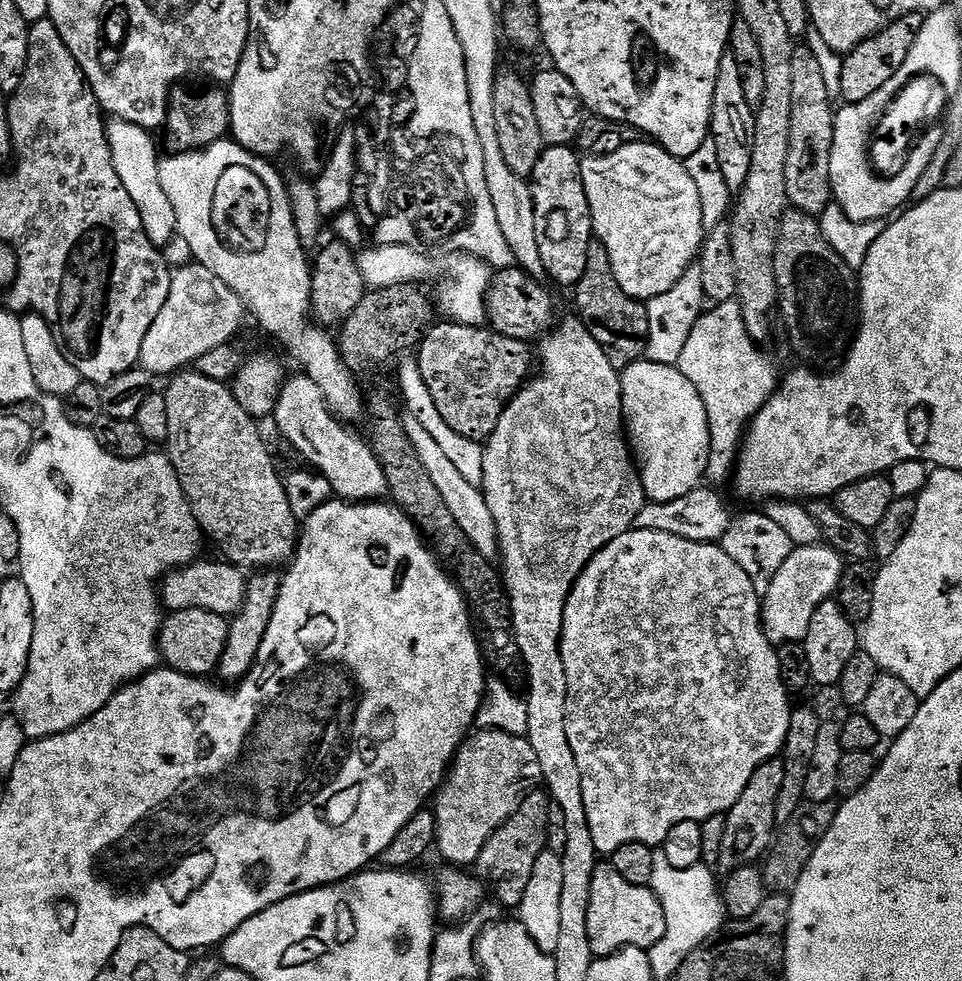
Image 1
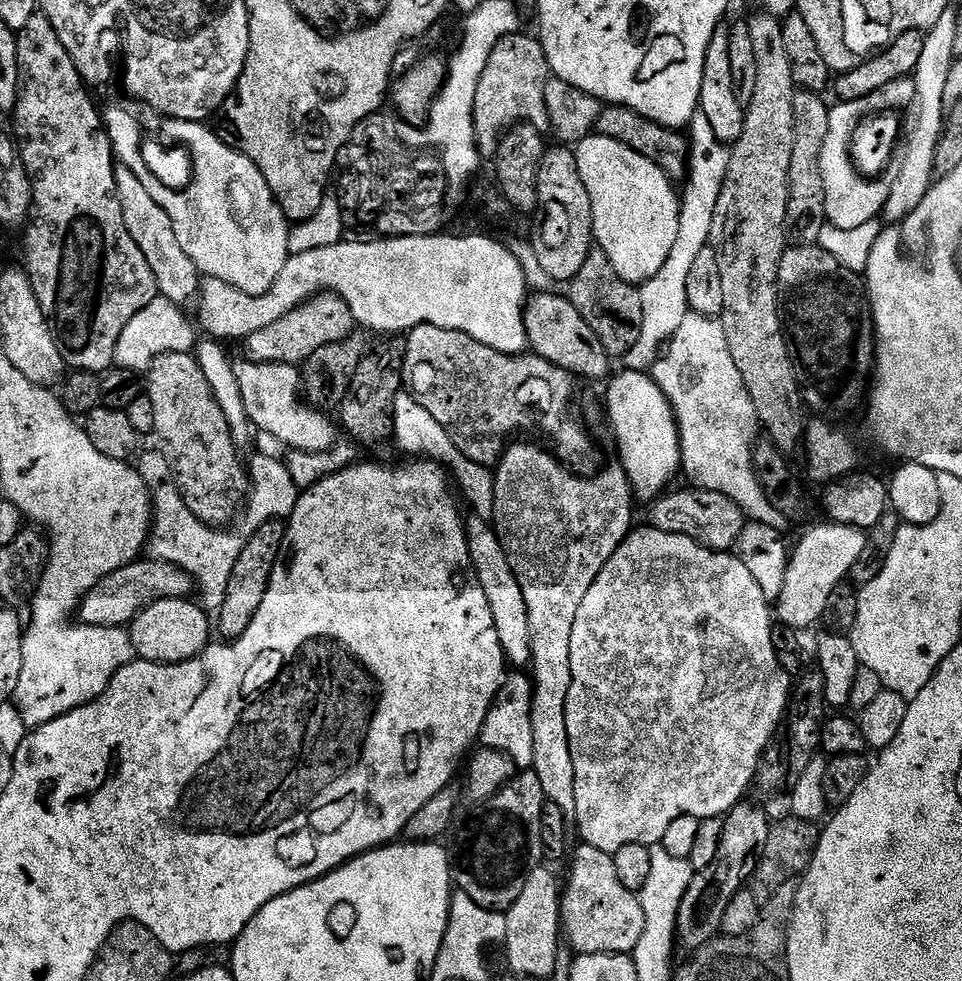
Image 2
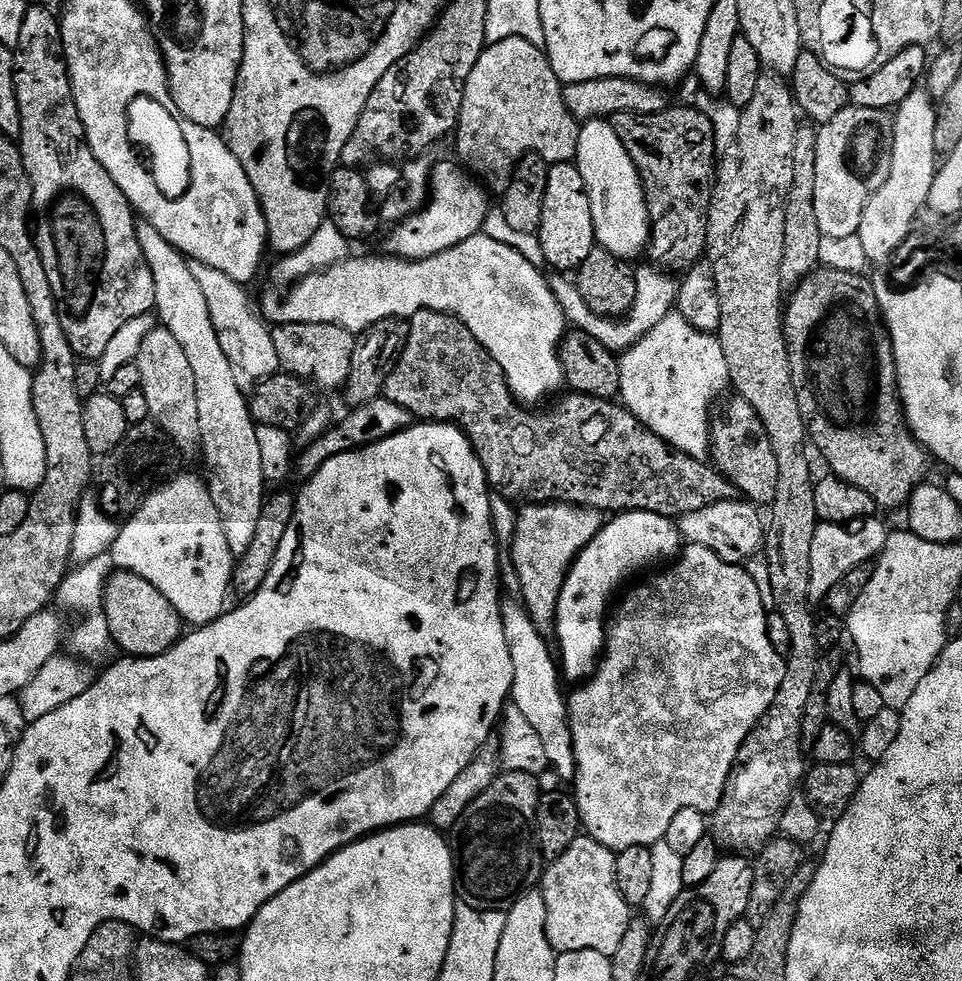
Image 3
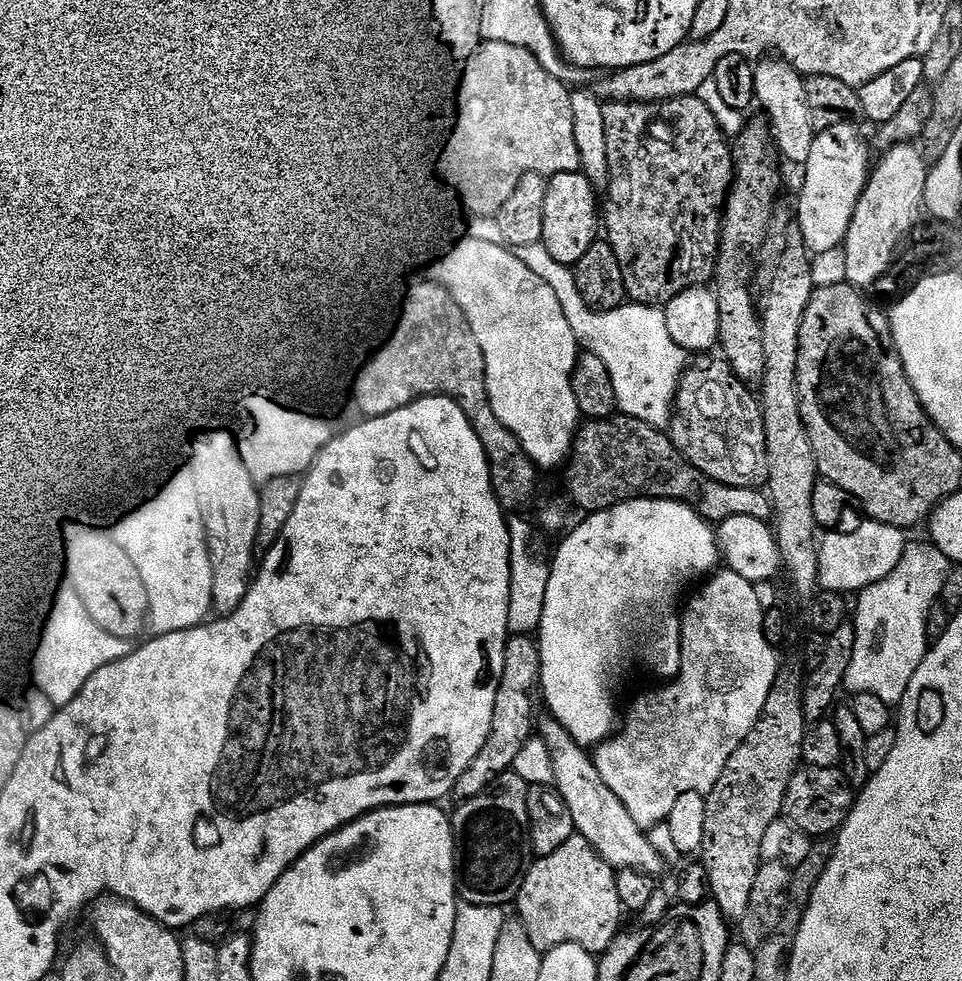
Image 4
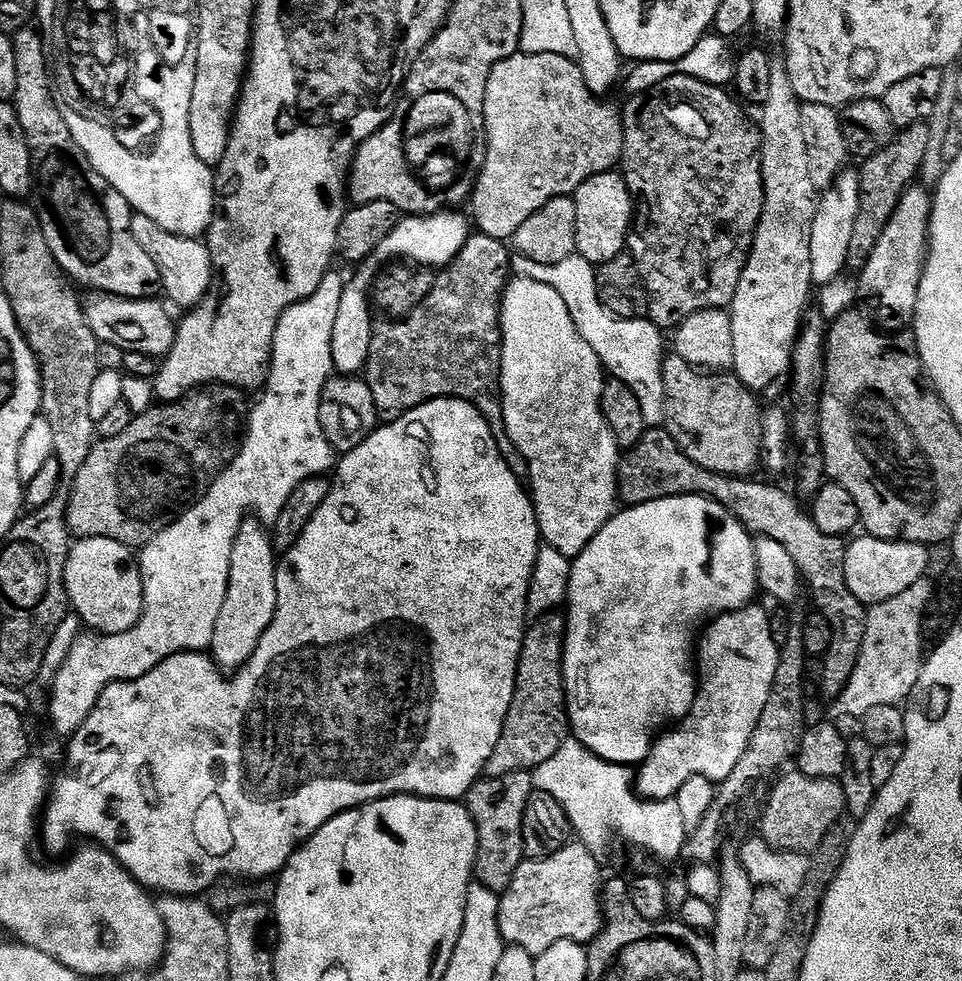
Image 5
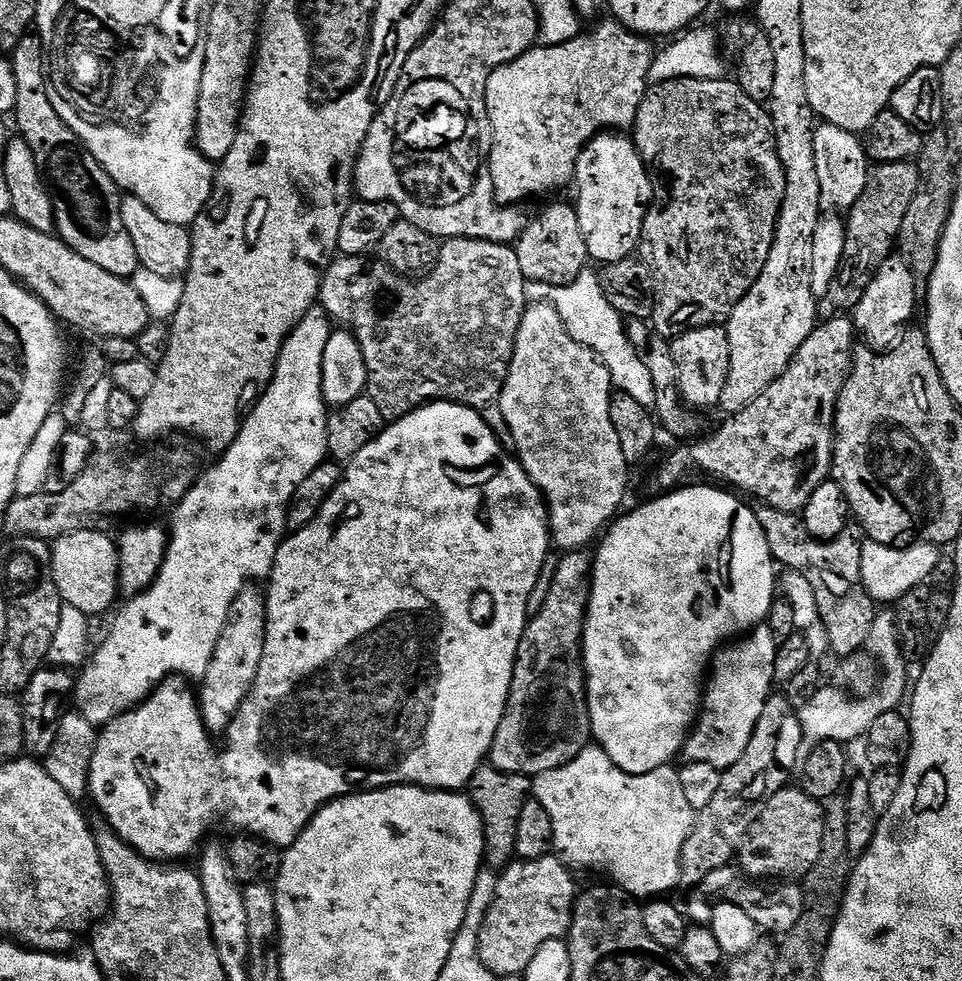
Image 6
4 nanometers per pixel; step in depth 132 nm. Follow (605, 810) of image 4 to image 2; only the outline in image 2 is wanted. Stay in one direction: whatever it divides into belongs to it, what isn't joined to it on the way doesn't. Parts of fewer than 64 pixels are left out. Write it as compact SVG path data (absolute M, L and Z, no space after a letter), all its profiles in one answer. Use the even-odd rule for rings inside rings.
M475 514L467 517L466 527L472 565L478 574L478 582L482 582L486 602L490 602L490 614L494 614L494 630L498 630L498 642L504 651L504 659L511 667L512 664L516 667L513 669L527 669L532 663L530 614L526 610L526 598L522 595L522 586L518 586L514 570L510 570L510 558L506 558L500 534L489 521Z

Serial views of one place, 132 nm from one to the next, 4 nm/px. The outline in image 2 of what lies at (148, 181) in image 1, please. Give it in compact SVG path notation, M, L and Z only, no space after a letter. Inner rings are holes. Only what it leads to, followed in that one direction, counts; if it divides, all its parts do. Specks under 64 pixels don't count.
M117 167L116 189L118 202L122 202L126 230L130 230L130 238L138 242L138 250L146 254L146 262L150 262L150 270L154 270L159 295L179 306L186 305L187 300L195 301L201 290L202 273L194 266L190 254L186 254L186 250L182 250L182 245L178 243L170 214L166 214L166 210L162 210L162 206L150 198L146 186L142 186L142 182L138 182L138 178L128 168Z

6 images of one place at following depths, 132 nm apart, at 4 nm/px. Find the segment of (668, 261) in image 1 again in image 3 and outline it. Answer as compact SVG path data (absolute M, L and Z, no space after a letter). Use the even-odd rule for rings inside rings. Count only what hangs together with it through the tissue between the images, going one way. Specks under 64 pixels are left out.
M586 120L581 123L574 163L582 174L582 182L586 186L590 198L590 214L594 218L594 234L597 245L610 250L610 254L614 254L618 258L629 262L635 261L635 256L639 252L643 253L652 239L652 219L648 213L648 203L644 197L644 187L640 181L638 170L630 158L630 154L626 154L626 146L622 146L622 138L618 138L618 134L614 134L608 120Z

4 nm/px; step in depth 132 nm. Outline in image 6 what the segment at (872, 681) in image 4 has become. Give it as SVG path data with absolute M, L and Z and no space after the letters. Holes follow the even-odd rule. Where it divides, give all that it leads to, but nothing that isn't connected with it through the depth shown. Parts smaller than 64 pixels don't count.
M877 611L876 621L870 630L866 648L877 661L880 659L884 663L884 672L882 668L876 691L863 698L853 698L847 691L839 692L836 688L828 688L829 686L821 687L820 692L814 694L814 698L810 698L810 702L806 702L804 708L799 709L805 745L821 744L827 740L833 740L845 746L851 745L851 740L856 740L859 736L860 739L867 737L870 726L874 726L879 716L897 711L903 700L905 703L906 693L910 688L910 680L908 684L909 665L900 652L900 640L896 635L896 622L891 611Z

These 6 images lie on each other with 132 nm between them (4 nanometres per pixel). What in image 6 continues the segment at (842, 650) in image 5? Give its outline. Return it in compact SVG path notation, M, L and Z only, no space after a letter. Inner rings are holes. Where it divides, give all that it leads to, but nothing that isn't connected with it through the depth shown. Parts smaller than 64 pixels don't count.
M760 506L756 517L770 542L770 554L781 569L797 572L810 582L818 602L820 621L826 626L831 655L851 658L867 645L870 630L876 621L877 601L862 582L862 540L855 527L849 526L838 538L816 540L806 530L803 519L791 512Z

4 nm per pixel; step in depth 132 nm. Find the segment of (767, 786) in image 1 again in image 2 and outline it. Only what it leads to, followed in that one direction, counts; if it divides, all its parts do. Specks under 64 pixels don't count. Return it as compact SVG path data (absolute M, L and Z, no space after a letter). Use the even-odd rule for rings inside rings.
M748 803L734 805L732 811L723 817L724 829L722 842L718 846L718 858L710 862L706 870L693 875L690 886L682 898L682 906L678 908L676 927L683 930L679 933L678 944L681 949L688 948L689 953L696 952L721 935L726 906L733 901L736 894L746 888L762 858L762 850L766 850L766 838L770 834L772 824L762 809ZM700 900L708 900L704 904L704 913L701 916ZM684 928L688 929L684 932Z

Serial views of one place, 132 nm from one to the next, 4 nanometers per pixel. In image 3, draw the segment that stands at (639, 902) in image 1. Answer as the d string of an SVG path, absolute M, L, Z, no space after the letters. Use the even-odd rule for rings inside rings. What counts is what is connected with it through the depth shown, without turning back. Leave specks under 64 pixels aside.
M581 834L557 860L545 867L538 890L546 904L546 938L550 938L550 946L557 952L577 952L578 950L598 950L598 954L611 957L614 950L622 942L630 922L634 919L633 909L628 907L626 898L618 894L618 886L614 878L614 862L616 853L602 846L591 836Z

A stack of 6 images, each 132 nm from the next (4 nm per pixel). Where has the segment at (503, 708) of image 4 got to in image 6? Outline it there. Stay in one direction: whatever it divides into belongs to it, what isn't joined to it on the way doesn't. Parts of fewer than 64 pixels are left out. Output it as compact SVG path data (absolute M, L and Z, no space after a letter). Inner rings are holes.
M577 550L559 558L542 610L524 628L508 705L490 753L491 767L529 778L566 766L592 740L582 645L593 557Z

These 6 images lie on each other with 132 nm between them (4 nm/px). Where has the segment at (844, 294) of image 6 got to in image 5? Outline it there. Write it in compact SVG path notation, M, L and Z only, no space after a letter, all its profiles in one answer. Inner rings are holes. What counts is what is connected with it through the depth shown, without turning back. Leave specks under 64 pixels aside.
M927 123L915 124L909 128L901 128L887 141L864 165L858 168L860 174L860 201L858 202L858 218L854 218L854 234L850 234L850 250L847 267L859 270L864 267L882 230L888 225L902 194L913 187L920 168L925 167L924 159L930 146L931 127Z

